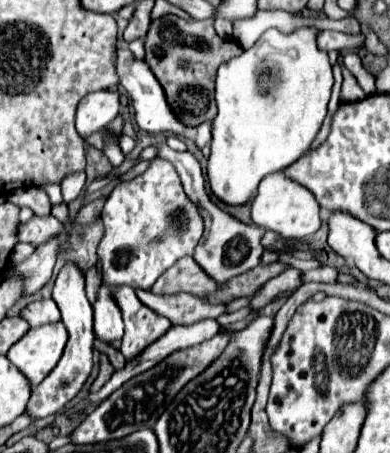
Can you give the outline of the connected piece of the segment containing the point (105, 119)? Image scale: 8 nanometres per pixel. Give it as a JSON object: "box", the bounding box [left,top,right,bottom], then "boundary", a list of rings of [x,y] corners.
{"box":[77,90,119,136],"boundary":[[[97,90],[87,94],[77,108],[77,132],[79,136],[89,136],[101,130],[119,114],[119,92]]]}

